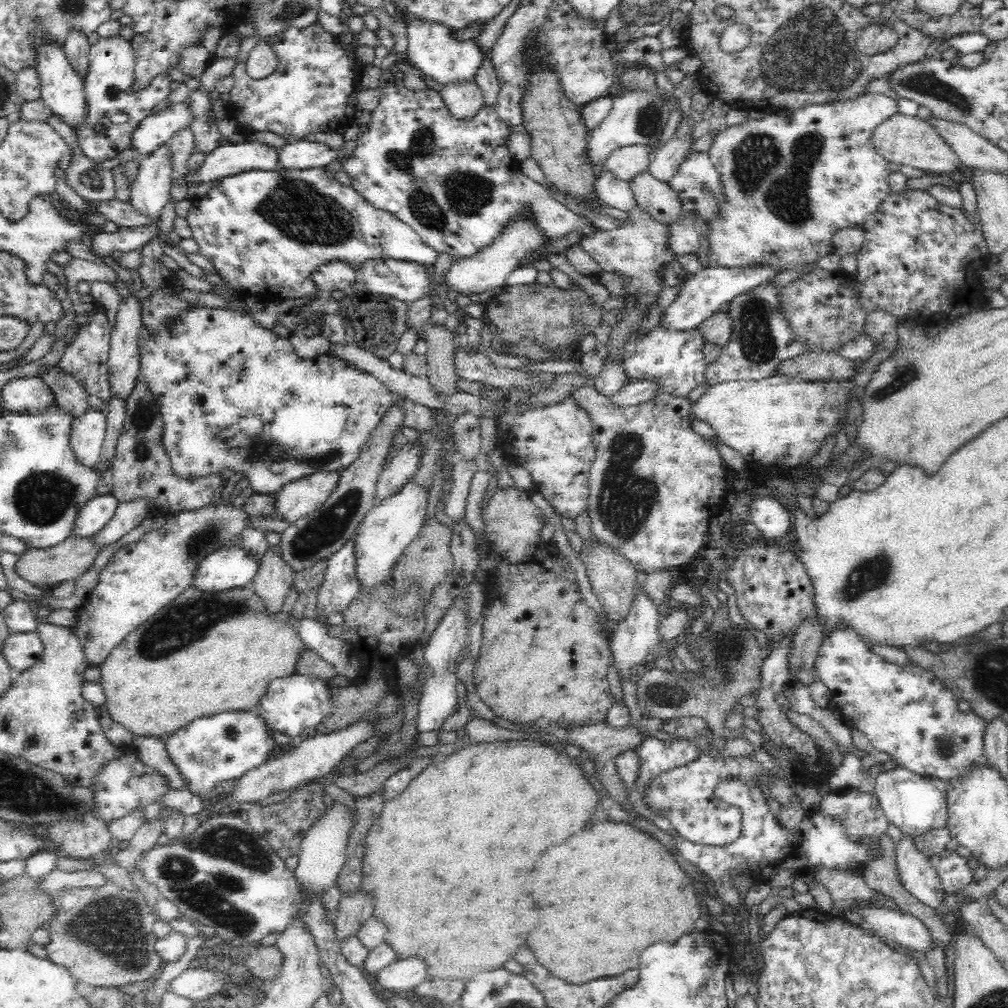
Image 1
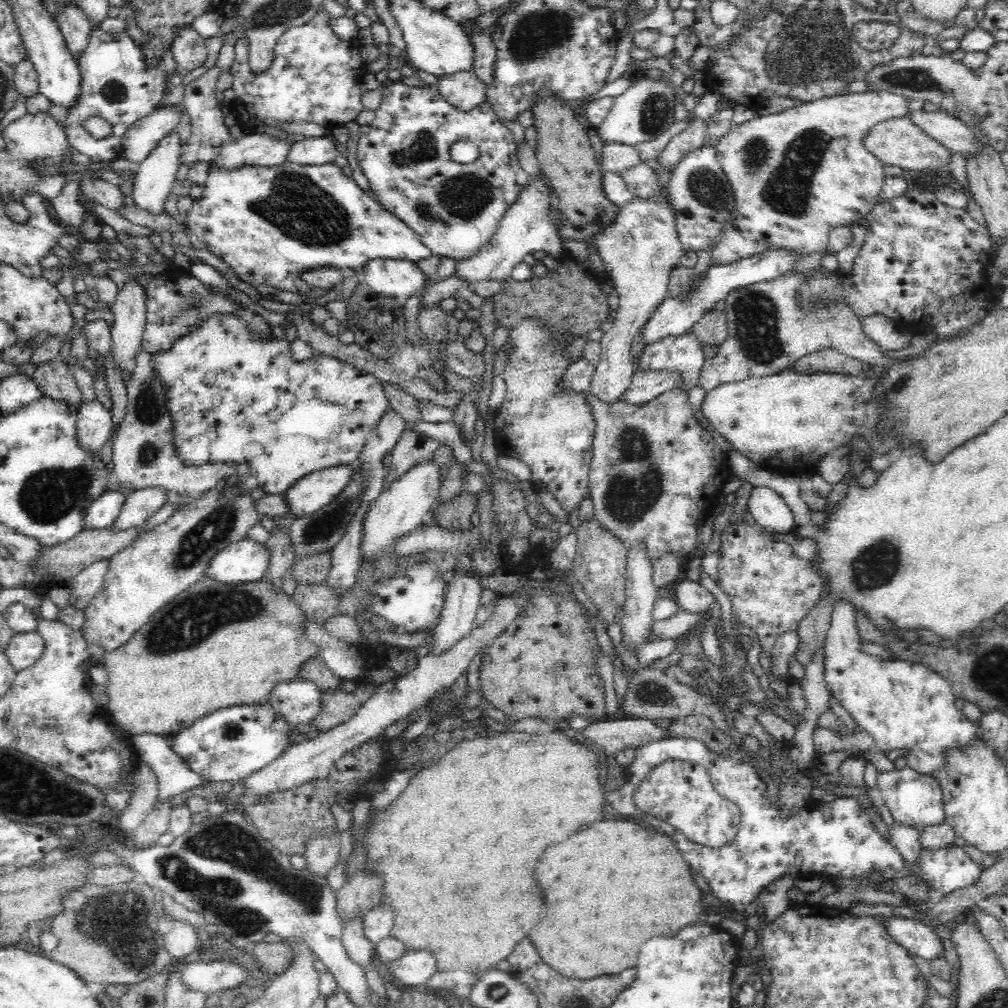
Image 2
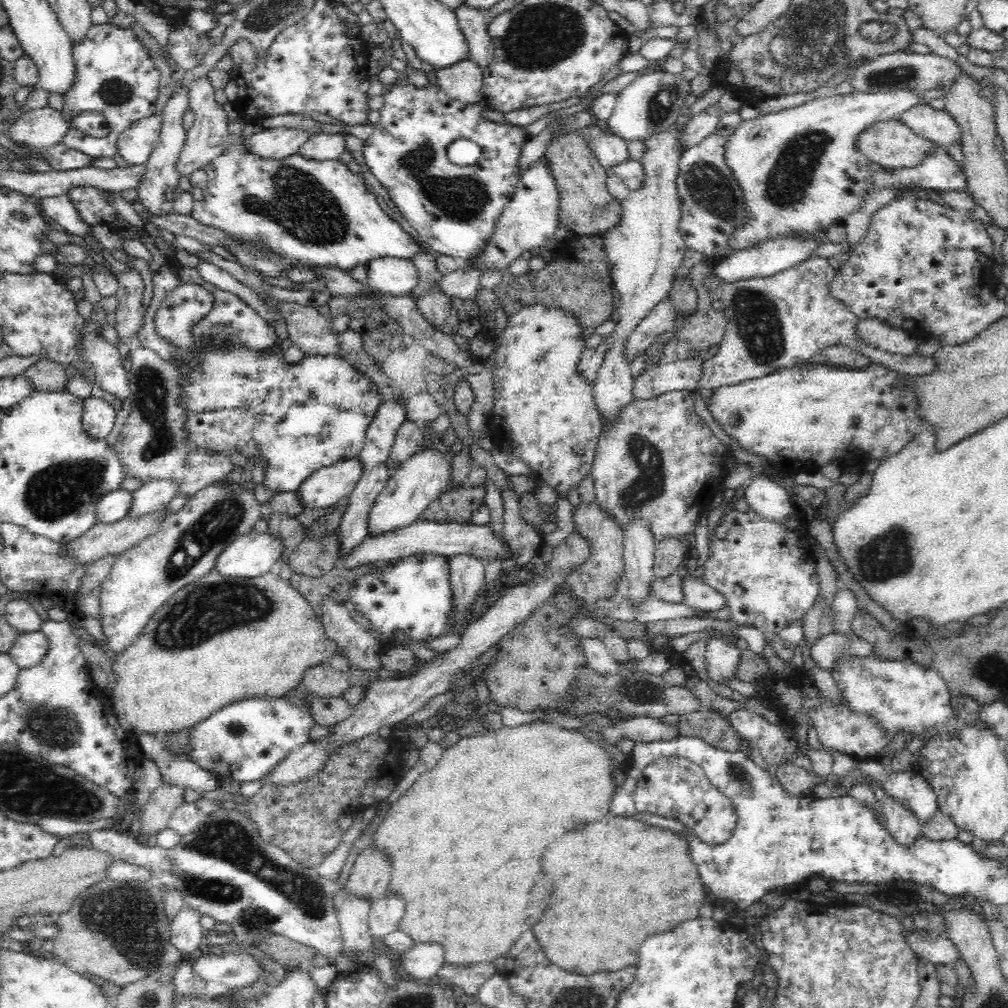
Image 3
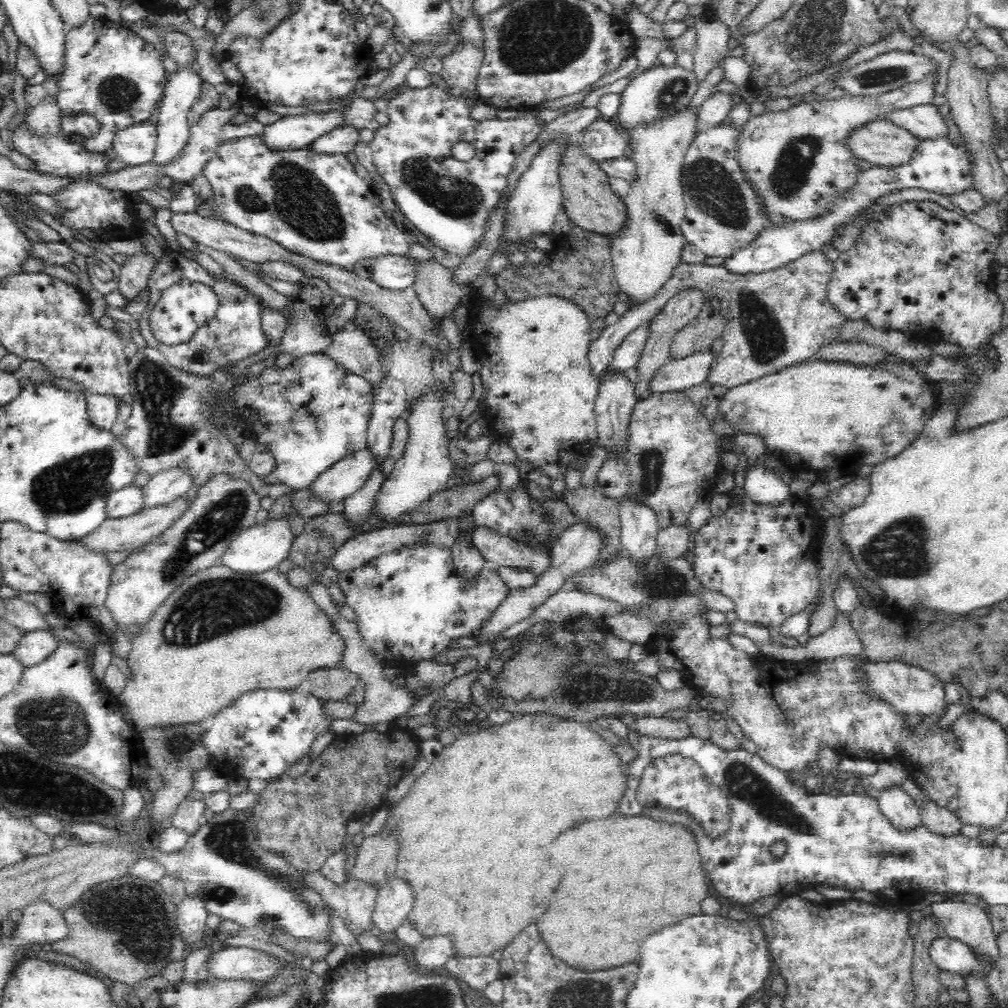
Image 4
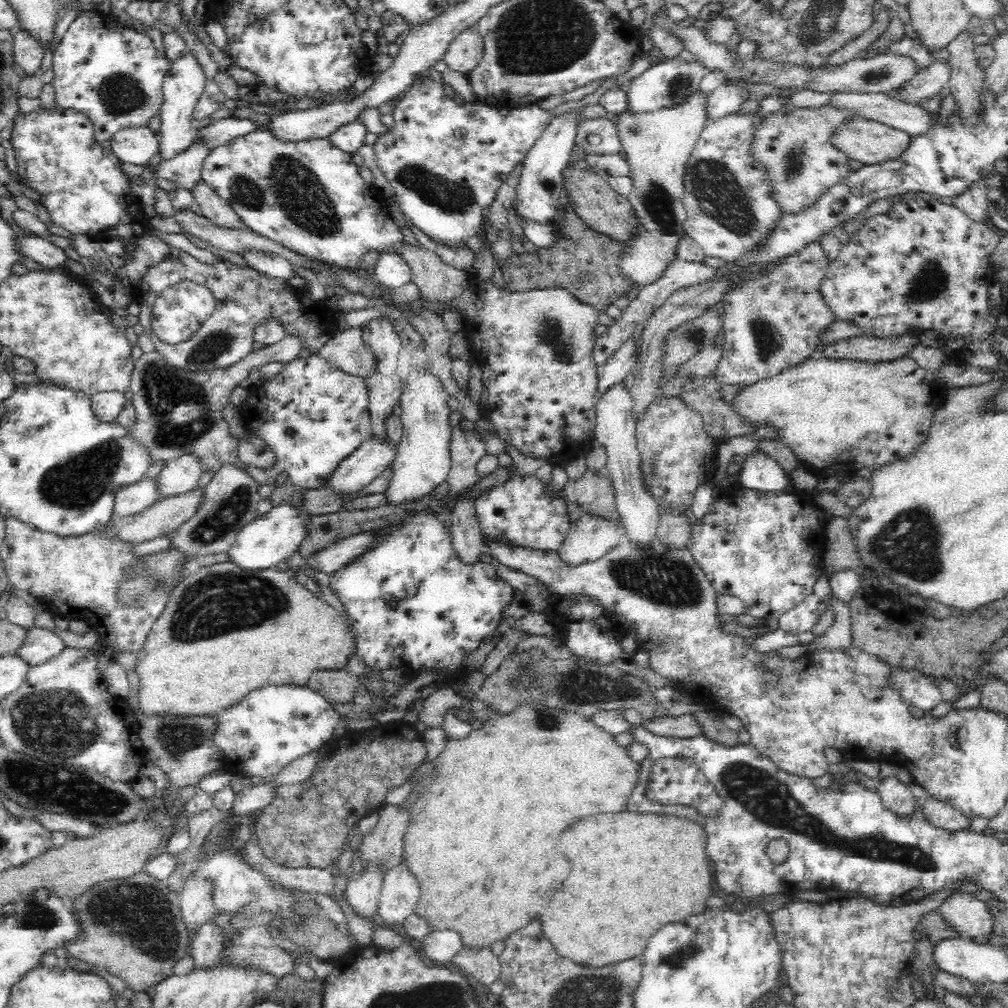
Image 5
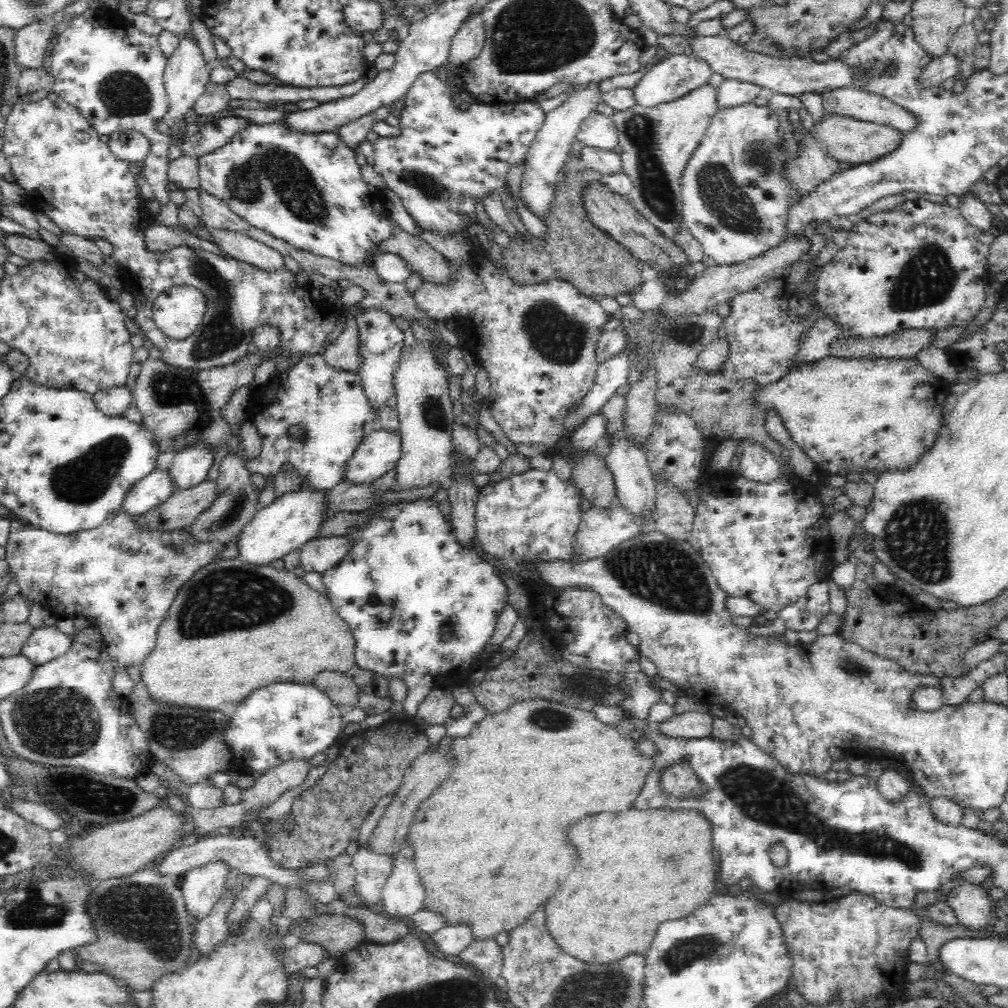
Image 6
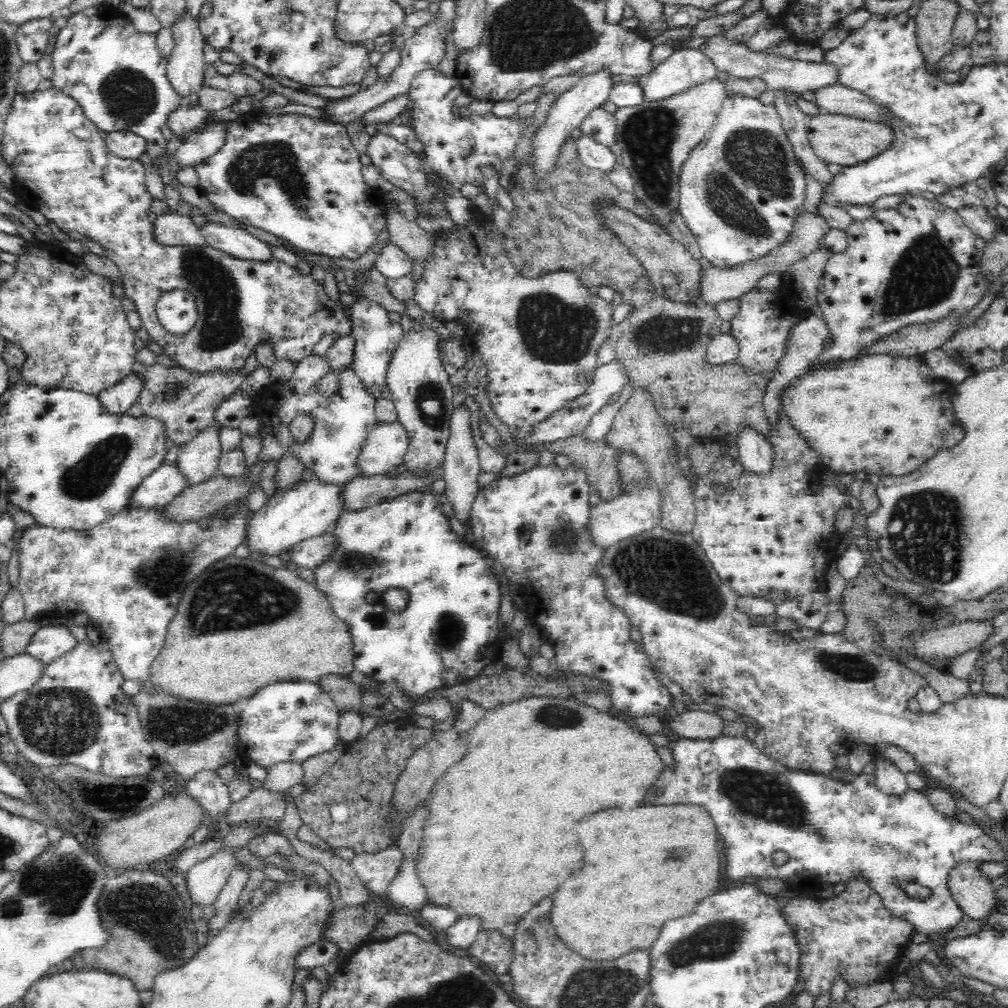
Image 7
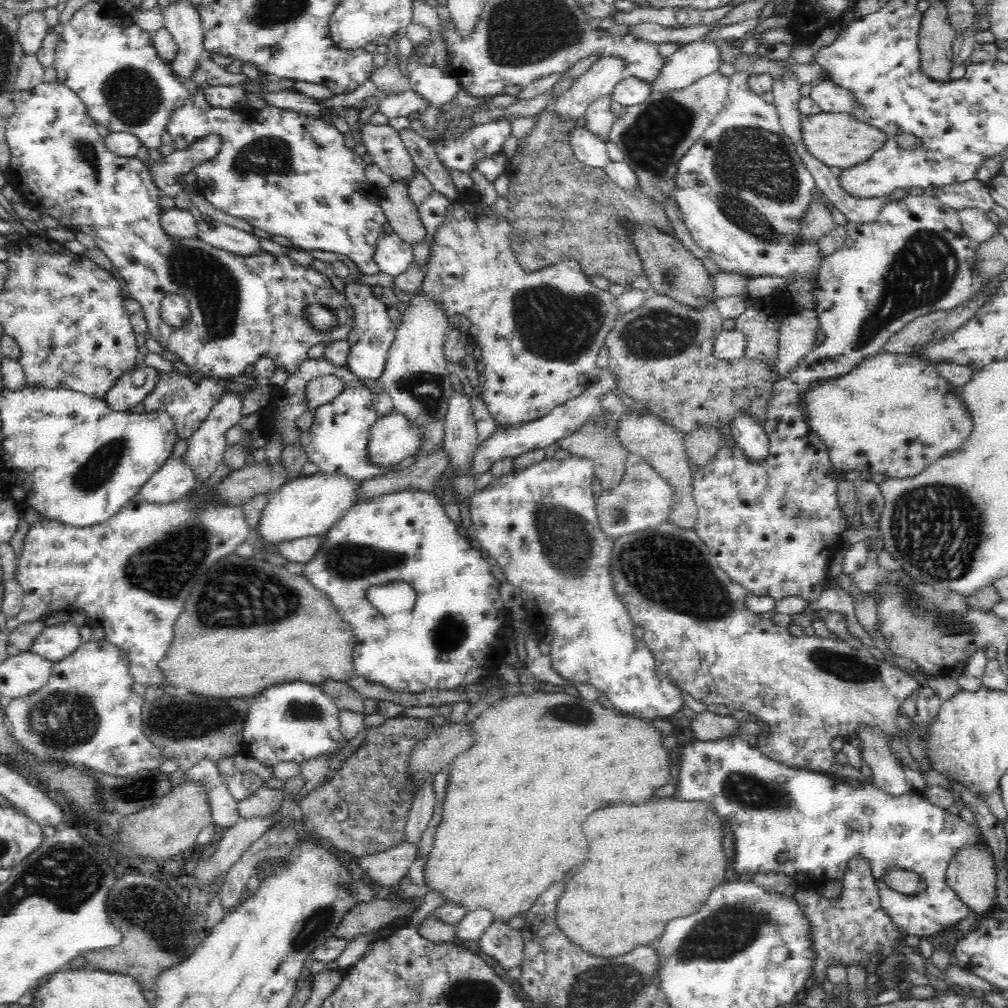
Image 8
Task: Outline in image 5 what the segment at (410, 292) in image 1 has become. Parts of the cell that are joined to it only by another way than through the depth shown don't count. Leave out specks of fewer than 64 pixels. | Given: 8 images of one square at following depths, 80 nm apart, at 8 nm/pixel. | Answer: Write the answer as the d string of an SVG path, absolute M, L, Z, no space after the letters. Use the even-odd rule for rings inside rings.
M391 252L380 253L374 266L374 273L378 281L390 290L412 282L413 277L404 259Z

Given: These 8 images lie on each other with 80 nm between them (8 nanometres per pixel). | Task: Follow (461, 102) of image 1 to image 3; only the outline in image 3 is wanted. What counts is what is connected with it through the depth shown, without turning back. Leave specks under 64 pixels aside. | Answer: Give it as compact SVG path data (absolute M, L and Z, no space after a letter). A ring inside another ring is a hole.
M468 54L465 59L444 65L435 71L436 85L448 95L466 103L484 101L481 93L483 86L483 70Z

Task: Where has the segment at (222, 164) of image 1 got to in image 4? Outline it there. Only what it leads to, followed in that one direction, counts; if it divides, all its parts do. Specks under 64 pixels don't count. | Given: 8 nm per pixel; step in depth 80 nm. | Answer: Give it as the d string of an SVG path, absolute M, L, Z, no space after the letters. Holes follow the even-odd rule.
M344 108L311 111L302 116L287 115L267 123L262 135L272 149L299 149L344 125L344 118Z

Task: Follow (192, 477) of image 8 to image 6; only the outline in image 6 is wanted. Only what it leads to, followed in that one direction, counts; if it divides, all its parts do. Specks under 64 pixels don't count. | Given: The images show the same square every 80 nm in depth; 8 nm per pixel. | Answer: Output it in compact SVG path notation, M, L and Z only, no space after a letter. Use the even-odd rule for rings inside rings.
M156 468L126 492L125 504L121 510L132 515L143 515L146 511L165 504L175 487L176 481L172 479L170 469Z

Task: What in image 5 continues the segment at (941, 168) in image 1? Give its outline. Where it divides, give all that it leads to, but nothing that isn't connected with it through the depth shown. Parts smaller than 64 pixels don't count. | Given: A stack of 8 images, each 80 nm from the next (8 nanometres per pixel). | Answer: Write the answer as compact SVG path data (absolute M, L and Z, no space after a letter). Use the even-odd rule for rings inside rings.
M852 115L842 120L840 124L831 130L829 134L830 144L841 152L847 160L856 160L865 165L873 165L890 159L895 159L909 143L909 134L896 128L890 128L886 124L864 120Z

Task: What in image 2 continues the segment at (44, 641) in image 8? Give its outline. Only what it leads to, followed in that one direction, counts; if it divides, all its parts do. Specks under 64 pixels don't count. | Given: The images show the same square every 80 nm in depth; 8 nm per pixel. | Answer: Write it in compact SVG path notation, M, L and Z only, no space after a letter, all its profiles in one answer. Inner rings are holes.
M36 630L34 632L16 633L10 640L5 655L15 671L32 666L41 656L45 649L44 639Z

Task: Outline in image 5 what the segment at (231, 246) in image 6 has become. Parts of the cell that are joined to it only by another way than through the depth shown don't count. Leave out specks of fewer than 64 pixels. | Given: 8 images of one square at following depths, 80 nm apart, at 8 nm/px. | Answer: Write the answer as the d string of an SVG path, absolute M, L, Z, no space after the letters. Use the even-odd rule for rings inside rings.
M246 248L239 256L242 257L242 261L248 262L252 268L262 274L275 276L281 280L290 280L296 276L292 264L278 254L265 254L254 248Z

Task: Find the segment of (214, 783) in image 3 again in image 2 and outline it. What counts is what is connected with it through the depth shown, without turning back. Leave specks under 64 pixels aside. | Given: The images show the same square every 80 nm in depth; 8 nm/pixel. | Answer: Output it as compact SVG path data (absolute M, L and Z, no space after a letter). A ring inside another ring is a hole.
M142 734L133 738L134 750L140 761L148 764L156 774L158 797L165 801L168 797L181 794L190 788L200 788L207 779L194 772L178 753L174 752L164 737L156 734Z

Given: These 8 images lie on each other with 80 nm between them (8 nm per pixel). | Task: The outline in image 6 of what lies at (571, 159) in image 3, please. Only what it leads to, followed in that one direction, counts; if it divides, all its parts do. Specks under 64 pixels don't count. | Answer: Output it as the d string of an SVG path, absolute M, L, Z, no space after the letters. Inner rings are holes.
M598 182L588 184L588 186L584 192L584 207L593 220L593 224L624 246L638 261L654 270L658 281L668 279L673 281L674 286L666 288L668 297L678 297L690 289L695 277L690 275L688 270L693 268L694 263L689 260L681 246L667 238L654 224L642 217L639 211L627 203L624 195L614 193L606 185Z

